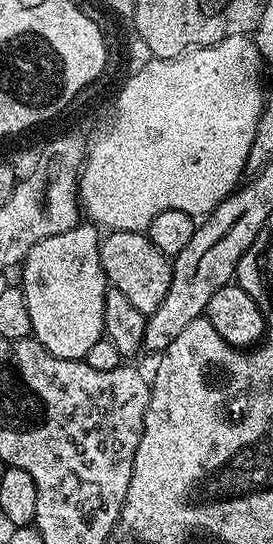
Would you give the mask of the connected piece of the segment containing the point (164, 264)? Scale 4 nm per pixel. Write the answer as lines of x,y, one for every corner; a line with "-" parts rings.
109,231
100,238
101,262
106,282
112,288
123,291
133,306
139,307
147,315
153,313
163,299
167,299
167,287
171,287
173,266
145,233
131,231

